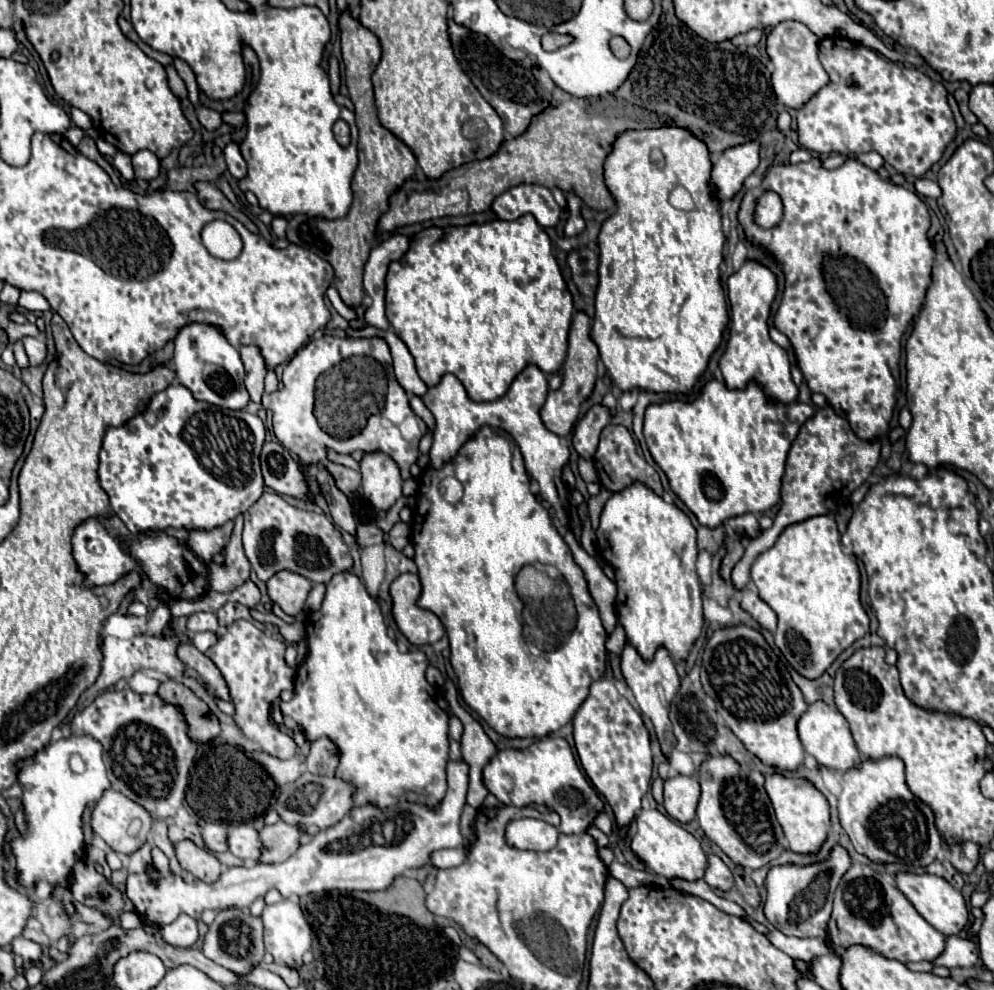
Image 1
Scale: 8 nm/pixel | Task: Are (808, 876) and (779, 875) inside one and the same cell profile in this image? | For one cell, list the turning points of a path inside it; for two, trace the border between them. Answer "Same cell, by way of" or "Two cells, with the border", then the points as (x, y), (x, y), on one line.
Same cell, by way of (795, 878)

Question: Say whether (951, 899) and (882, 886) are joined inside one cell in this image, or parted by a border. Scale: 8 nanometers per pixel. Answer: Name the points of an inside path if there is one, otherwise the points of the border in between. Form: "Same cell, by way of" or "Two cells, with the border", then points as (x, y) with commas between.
Two cells, with the border (894, 878), (898, 890), (910, 900), (912, 906), (920, 913), (920, 916), (928, 924), (936, 928), (938, 932), (947, 937)

